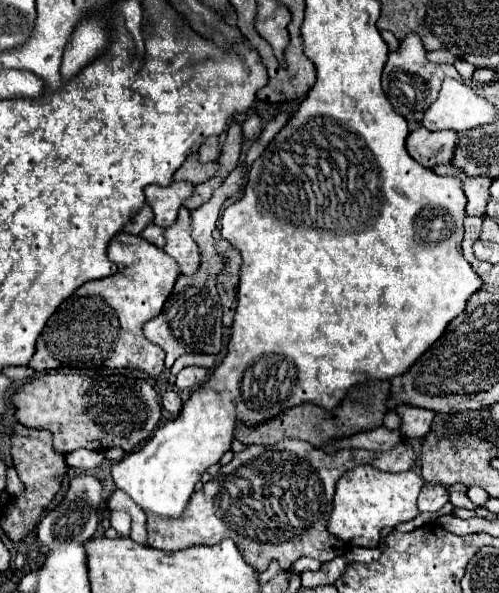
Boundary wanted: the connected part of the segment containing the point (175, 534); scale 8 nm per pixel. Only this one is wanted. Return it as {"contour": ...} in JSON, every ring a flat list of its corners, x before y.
{"contour":[[282,439,270,447,246,445,234,455,228,465,220,469,220,473,212,481,204,483,204,487,192,495,180,519,148,517,148,545,162,551,180,551,194,545,216,545,224,537,230,537,244,555,246,563,256,567,258,571,266,571,270,561,278,561,282,569,290,569,292,563,300,557,314,557,326,563,344,555,346,551,342,539,334,537,326,529,338,479,358,465,372,465,378,469,386,467,386,471,390,473,400,473,412,469,414,461,416,451,408,441,398,443,386,453,374,453,368,449,340,449,336,453,324,453,322,449,314,449,310,443,298,439]]}

